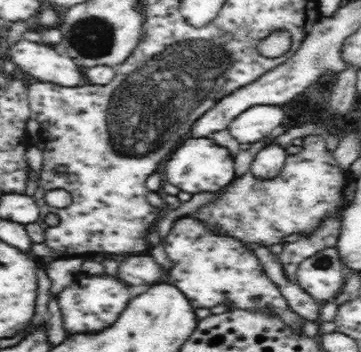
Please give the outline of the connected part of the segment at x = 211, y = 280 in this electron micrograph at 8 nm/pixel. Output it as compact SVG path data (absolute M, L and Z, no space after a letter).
M182 219L166 237L164 249L172 263L172 267L166 271L168 283L180 287L195 308L211 308L224 301L233 301L236 308L246 309L252 305L270 305L279 310L291 325L302 325L302 317L291 309L279 286L265 272L260 258L255 253L240 249L240 245L234 241L216 241L216 237L204 237L196 221Z

